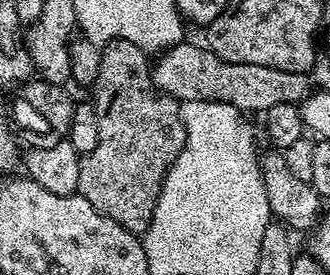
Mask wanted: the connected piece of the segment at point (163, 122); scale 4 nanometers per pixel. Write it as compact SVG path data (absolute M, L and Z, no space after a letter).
M109 40L100 48L100 56L100 72L90 92L98 114L98 146L94 146L91 154L80 161L78 192L86 198L86 202L90 202L90 206L94 206L94 210L106 218L114 218L118 226L142 234L150 226L150 218L154 218L154 206L166 174L186 142L180 104L174 97L160 91L155 84L149 57L134 42Z

